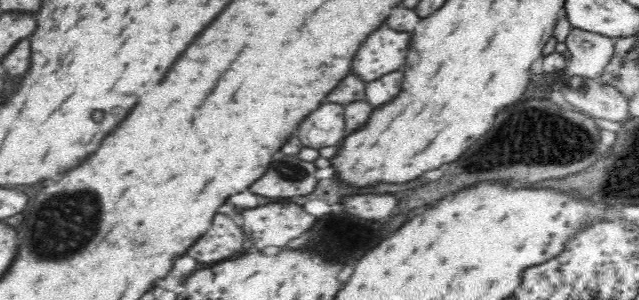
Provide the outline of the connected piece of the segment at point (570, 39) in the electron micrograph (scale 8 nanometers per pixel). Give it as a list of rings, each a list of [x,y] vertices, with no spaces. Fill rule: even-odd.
[[[571,28],[565,43],[572,57],[562,75],[567,77],[571,74],[577,74],[581,77],[600,80],[605,67],[613,58],[614,38]]]

